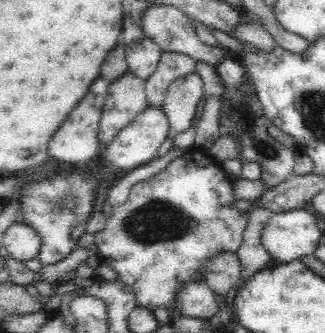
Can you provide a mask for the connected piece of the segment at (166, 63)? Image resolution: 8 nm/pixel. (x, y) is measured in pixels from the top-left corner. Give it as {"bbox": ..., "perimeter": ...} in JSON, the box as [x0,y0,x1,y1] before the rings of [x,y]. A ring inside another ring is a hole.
{"bbox":[144,51,196,106],"perimeter":[[[162,51],[157,69],[144,81],[149,106],[161,106],[169,86],[179,77],[195,72],[196,61],[183,53]]]}

